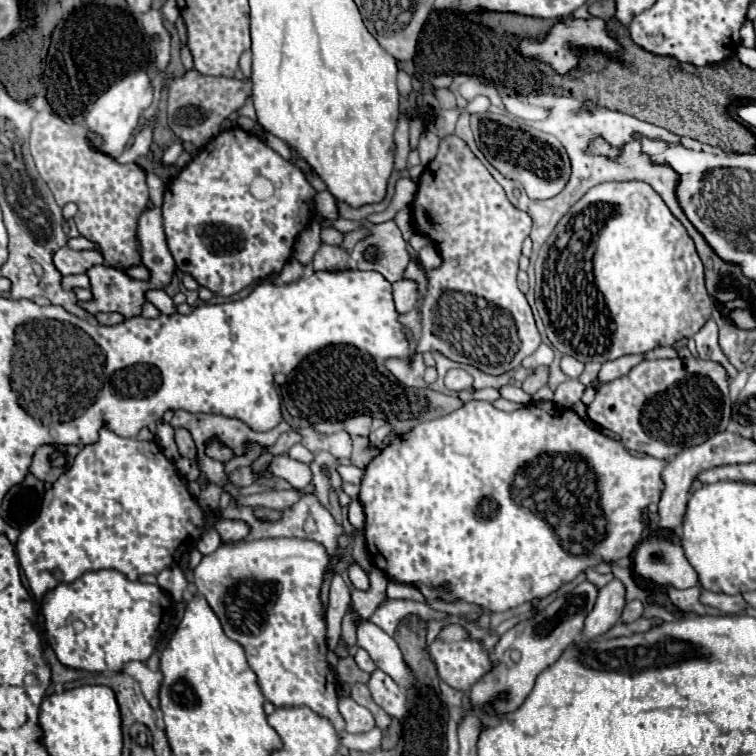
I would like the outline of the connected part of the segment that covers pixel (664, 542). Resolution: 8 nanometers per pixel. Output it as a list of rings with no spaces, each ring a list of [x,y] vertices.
[[[650,536],[636,546],[632,570],[638,578],[656,586],[672,586],[678,590],[698,586],[698,574],[686,560],[680,542],[664,536]]]

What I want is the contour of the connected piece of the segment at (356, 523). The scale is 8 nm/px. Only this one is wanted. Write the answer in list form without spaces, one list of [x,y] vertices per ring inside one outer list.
[[[350,502],[348,516],[350,516],[350,522],[352,522],[354,528],[360,530],[364,526],[364,510],[362,510],[362,504],[360,502]]]

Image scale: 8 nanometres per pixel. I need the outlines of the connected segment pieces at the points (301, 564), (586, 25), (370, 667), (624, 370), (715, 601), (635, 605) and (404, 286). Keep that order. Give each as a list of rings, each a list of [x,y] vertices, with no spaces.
[[[268,538],[268,540],[252,540],[234,546],[222,544],[216,552],[202,558],[200,566],[194,570],[196,576],[196,590],[202,594],[218,616],[222,630],[228,638],[238,642],[244,652],[248,666],[258,678],[258,686],[266,700],[274,706],[308,706],[314,712],[330,718],[342,738],[342,744],[348,750],[358,752],[374,752],[380,748],[382,732],[374,728],[364,736],[346,734],[344,720],[338,714],[336,706],[336,676],[330,668],[326,654],[326,612],[324,604],[320,602],[320,590],[324,584],[326,570],[334,556],[326,552],[326,548],[316,540],[302,540],[302,538]]]
[[[566,18],[558,24],[554,24],[544,40],[536,42],[536,40],[526,38],[520,44],[520,50],[522,50],[524,56],[532,56],[532,58],[538,58],[538,60],[550,64],[558,74],[568,74],[572,68],[576,68],[578,66],[578,54],[586,52],[588,48],[602,52],[602,54],[618,52],[618,42],[614,42],[614,38],[608,36],[608,32],[604,28],[604,20],[600,20],[600,18],[590,18],[590,20],[570,20],[570,18]]]
[[[358,650],[358,652],[356,652],[356,664],[358,664],[360,670],[370,672],[370,674],[376,670],[376,664],[370,662],[370,658],[368,658],[368,654],[366,654],[364,650]]]
[[[630,354],[630,356],[622,356],[622,358],[616,358],[616,360],[610,360],[610,362],[604,362],[602,364],[602,370],[598,374],[600,378],[600,384],[606,384],[610,380],[616,380],[624,374],[628,374],[630,368],[634,368],[638,362],[642,362],[644,358],[638,356],[638,354]]]
[[[700,588],[700,602],[706,606],[712,606],[724,614],[740,614],[746,608],[746,602],[740,594],[728,596],[728,594],[716,594],[710,590]]]
[[[632,600],[632,602],[628,602],[626,606],[624,606],[624,612],[622,612],[622,622],[634,622],[634,620],[638,620],[640,616],[642,616],[642,602],[640,600]]]
[[[402,278],[398,282],[392,284],[394,288],[394,302],[396,302],[396,310],[400,314],[406,314],[414,308],[416,300],[418,300],[418,284],[414,280]]]

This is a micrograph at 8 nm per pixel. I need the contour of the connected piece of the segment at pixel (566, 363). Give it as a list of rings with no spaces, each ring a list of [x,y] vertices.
[[[564,356],[564,358],[562,358],[562,370],[564,370],[564,374],[568,374],[570,378],[578,378],[578,376],[582,374],[582,370],[584,370],[584,364],[578,362],[576,358]]]

